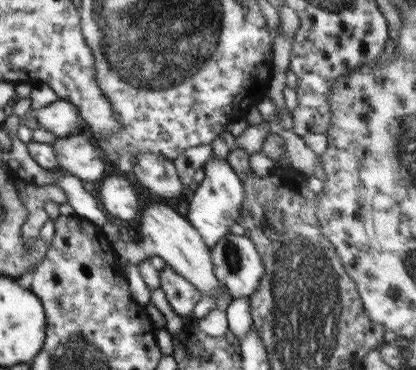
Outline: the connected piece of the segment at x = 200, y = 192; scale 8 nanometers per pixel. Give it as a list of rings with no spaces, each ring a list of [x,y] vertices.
[[[216,156],[208,159],[203,166],[205,176],[196,188],[196,191],[188,192],[187,219],[204,237],[206,245],[212,248],[218,240],[228,234],[230,226],[236,224],[240,218],[240,208],[244,200],[244,187],[234,169],[228,164],[228,160],[220,160]]]

